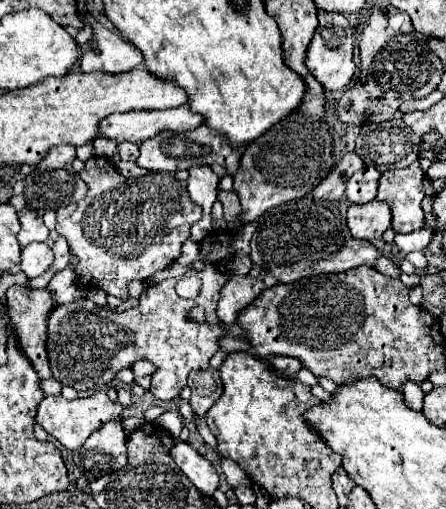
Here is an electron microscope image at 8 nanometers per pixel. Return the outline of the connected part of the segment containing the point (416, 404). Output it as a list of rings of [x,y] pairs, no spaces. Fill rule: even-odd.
[[[414,383],[404,385],[404,401],[410,409],[422,411],[422,399],[424,399],[424,393],[422,393],[420,385],[414,385]]]

